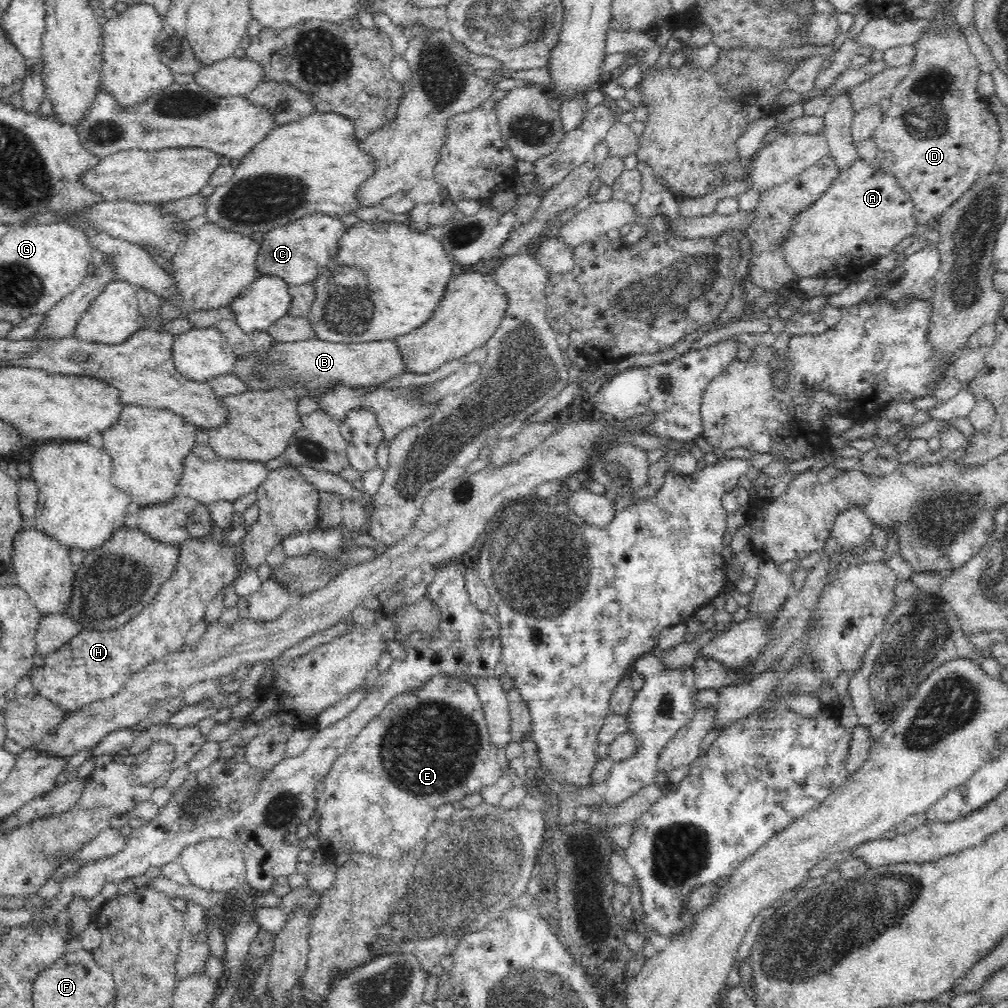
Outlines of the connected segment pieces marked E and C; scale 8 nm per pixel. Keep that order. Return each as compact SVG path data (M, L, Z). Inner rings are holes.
M434 675L420 688L392 698L384 711L370 720L348 750L334 761L331 771L315 790L313 814L318 816L319 847L326 856L350 850L388 860L401 857L426 837L440 806L461 801L468 794L480 793L502 775L497 746L492 744L475 686L464 676ZM412 710L424 712L424 716L416 722L406 720Z
M315 213L304 216L300 221L268 230L263 241L260 241L256 269L261 275L279 276L289 285L310 283L320 274L320 268L336 256L340 236L346 228L338 216Z

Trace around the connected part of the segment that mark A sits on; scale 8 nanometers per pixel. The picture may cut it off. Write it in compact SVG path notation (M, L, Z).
M857 159L854 164L839 171L830 188L810 208L796 216L791 235L781 244L783 257L795 272L794 282L808 276L822 276L826 280L834 277L854 278L883 256L888 256L904 238L914 234L917 225L914 210L912 197L902 191L894 175L882 171L876 164Z

